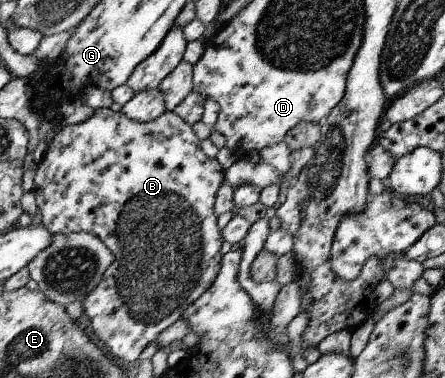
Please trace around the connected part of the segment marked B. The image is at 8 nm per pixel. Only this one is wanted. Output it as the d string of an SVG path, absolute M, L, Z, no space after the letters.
M108 108L95 109L94 114L84 122L62 126L61 130L48 143L44 158L37 165L32 192L40 210L40 216L42 216L41 224L44 224L52 234L64 235L83 231L97 235L104 242L106 248L114 254L114 262L104 272L104 278L84 300L83 312L90 318L90 326L96 336L110 348L110 352L114 356L126 362L138 360L140 352L150 342L154 342L162 330L172 326L184 314L186 308L190 307L190 304L196 302L204 292L209 291L213 287L214 280L217 279L220 258L222 258L220 246L222 246L223 237L220 236L220 230L216 226L214 208L216 207L217 192L220 190L222 182L225 181L225 170L214 157L206 156L202 151L201 138L194 133L192 126L173 111L165 111L160 118L156 118L152 122L136 122L136 120L130 120L124 113L113 112Z

